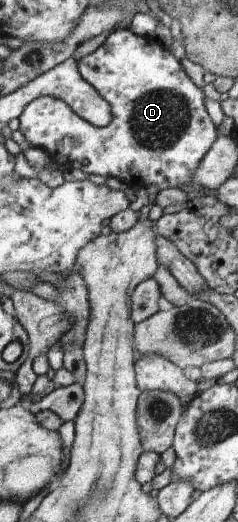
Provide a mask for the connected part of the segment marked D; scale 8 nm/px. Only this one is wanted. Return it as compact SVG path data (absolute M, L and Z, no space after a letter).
M130 28L115 30L99 48L78 61L78 68L83 78L112 107L113 121L105 127L90 124L65 101L48 95L31 102L18 119L19 131L30 146L45 151L61 169L79 169L87 176L114 177L136 188L151 185L159 190L177 186L181 186L181 189L192 186L196 192L204 189L194 184L194 173L219 136L215 122L207 114L201 84L195 83L187 75L181 60L177 60L169 48L154 38L133 33Z

